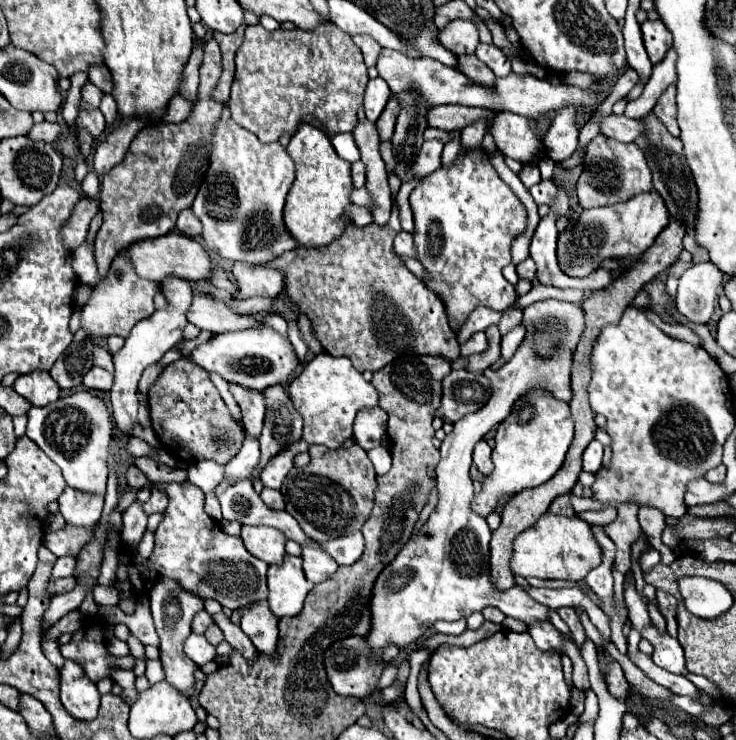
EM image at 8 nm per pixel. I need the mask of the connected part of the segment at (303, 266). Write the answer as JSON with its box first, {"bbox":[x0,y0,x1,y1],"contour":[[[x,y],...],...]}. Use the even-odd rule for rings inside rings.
{"bbox":[268,206,460,372],"contour":[[[394,206],[390,222],[384,226],[370,224],[360,230],[352,224],[346,226],[344,234],[328,246],[302,246],[298,250],[284,252],[274,262],[268,262],[272,268],[278,268],[286,274],[286,292],[290,294],[292,302],[296,302],[312,320],[324,350],[332,356],[348,356],[358,372],[376,372],[404,352],[444,356],[448,360],[456,360],[460,356],[460,344],[448,326],[444,302],[404,266],[400,256],[394,254],[392,242],[398,232],[400,220],[398,208]]]}

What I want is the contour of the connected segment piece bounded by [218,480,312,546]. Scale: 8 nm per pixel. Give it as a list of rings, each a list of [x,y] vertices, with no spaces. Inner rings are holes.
[[[242,480],[236,486],[226,488],[218,496],[218,502],[222,506],[222,514],[226,520],[236,520],[240,524],[276,526],[286,534],[286,538],[298,542],[300,546],[304,546],[304,542],[312,542],[288,512],[270,510],[254,492],[250,480]]]

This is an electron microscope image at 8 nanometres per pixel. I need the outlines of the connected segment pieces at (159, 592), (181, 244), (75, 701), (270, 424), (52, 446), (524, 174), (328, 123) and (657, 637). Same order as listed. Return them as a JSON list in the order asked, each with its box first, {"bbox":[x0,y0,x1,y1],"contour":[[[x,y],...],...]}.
[{"bbox":[150,578,204,696],"contour":[[[164,578],[160,584],[156,584],[152,588],[150,604],[152,604],[152,616],[154,616],[156,632],[160,636],[160,660],[162,660],[164,670],[166,670],[166,680],[172,686],[176,686],[184,696],[190,696],[194,692],[194,676],[192,674],[198,666],[182,652],[182,642],[192,634],[190,622],[192,622],[194,614],[204,608],[204,602],[196,594],[184,590],[180,586],[180,582]]]},{"bbox":[128,232,214,282],"contour":[[[176,232],[164,234],[162,238],[140,240],[140,242],[132,244],[128,248],[128,256],[132,258],[136,272],[142,278],[148,278],[148,280],[154,280],[154,282],[162,282],[170,276],[182,278],[182,280],[188,280],[188,282],[202,282],[202,280],[208,280],[210,274],[214,272],[212,258],[202,248],[202,244],[196,242],[194,238],[188,238],[184,234],[176,234]]]},{"bbox":[60,660,100,720],"contour":[[[64,660],[60,668],[60,700],[62,706],[78,720],[94,720],[100,706],[100,692],[96,684],[80,670],[78,662]]]},{"bbox":[252,386,302,480],"contour":[[[270,386],[264,390],[266,396],[266,420],[264,430],[260,434],[260,448],[262,458],[258,462],[258,470],[252,472],[252,480],[264,470],[266,462],[276,456],[276,452],[290,448],[302,438],[302,418],[294,410],[292,400],[284,386]]]},{"bbox":[26,392,112,496],"contour":[[[76,392],[58,398],[44,408],[32,406],[28,410],[26,436],[34,440],[60,466],[62,476],[70,488],[92,496],[106,494],[106,460],[108,444],[112,438],[112,420],[106,404],[100,398],[88,392]]]},{"bbox":[518,164,540,190],"contour":[[[528,164],[528,166],[524,166],[522,172],[520,172],[518,176],[520,176],[522,184],[524,184],[528,190],[530,190],[534,184],[540,182],[540,170],[538,170],[536,164]]]},{"bbox":[228,22,368,142],"contour":[[[332,22],[318,26],[314,32],[306,32],[300,28],[280,28],[268,32],[262,24],[256,24],[246,28],[244,42],[236,52],[236,78],[232,84],[228,108],[232,112],[232,120],[244,126],[246,130],[254,132],[262,142],[274,142],[282,134],[294,134],[298,124],[302,122],[302,114],[316,116],[316,120],[324,124],[328,134],[352,132],[352,128],[358,122],[356,112],[362,104],[366,84],[368,74],[362,62],[360,48],[352,42],[348,34],[344,34]]]},{"bbox":[644,624,690,676],"contour":[[[652,624],[644,632],[644,638],[648,638],[654,646],[652,660],[656,662],[656,666],[660,666],[672,674],[682,674],[682,676],[690,674],[686,668],[686,658],[684,658],[682,646],[678,644],[676,638],[670,638],[668,634],[666,636],[658,634],[658,630],[652,628]]]}]

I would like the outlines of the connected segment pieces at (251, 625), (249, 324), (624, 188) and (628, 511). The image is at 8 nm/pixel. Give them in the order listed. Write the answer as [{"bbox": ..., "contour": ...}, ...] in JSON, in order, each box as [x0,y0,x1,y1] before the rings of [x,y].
[{"bbox":[242,602,278,654],"contour":[[[256,602],[250,608],[244,608],[242,630],[248,634],[258,652],[272,654],[278,642],[278,618],[270,612],[268,602]]]},{"bbox":[186,294,262,334],"contour":[[[204,294],[194,296],[186,318],[194,326],[198,326],[200,330],[208,330],[214,334],[232,332],[232,330],[246,330],[246,328],[254,328],[254,326],[262,324],[262,322],[254,320],[252,316],[234,314],[222,302],[216,302],[212,296],[204,296]]]},{"bbox":[578,134,652,210],"contour":[[[604,134],[596,136],[590,142],[584,158],[584,172],[578,178],[578,200],[584,210],[624,202],[634,194],[648,190],[652,190],[652,172],[648,168],[644,152],[636,148],[636,144],[616,142],[612,138],[606,138]]]},{"bbox":[604,502,642,574],"contour":[[[628,502],[628,504],[620,504],[618,506],[618,518],[604,526],[604,530],[608,530],[608,536],[614,540],[618,552],[616,552],[616,562],[614,568],[620,568],[622,574],[626,574],[630,570],[630,546],[638,540],[642,528],[638,524],[638,504],[636,502]]]}]

